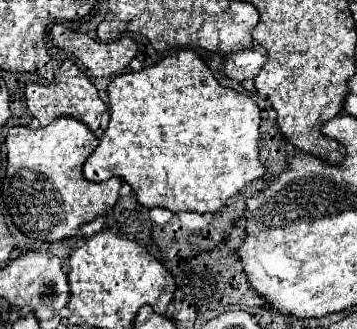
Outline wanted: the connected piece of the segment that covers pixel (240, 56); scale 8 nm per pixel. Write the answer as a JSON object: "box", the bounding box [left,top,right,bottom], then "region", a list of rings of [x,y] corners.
{"box":[226,49,266,81],"region":[[[248,49],[248,51],[238,51],[230,53],[226,57],[226,77],[234,81],[244,81],[244,79],[254,79],[260,67],[266,61],[266,51],[264,49]]]}

